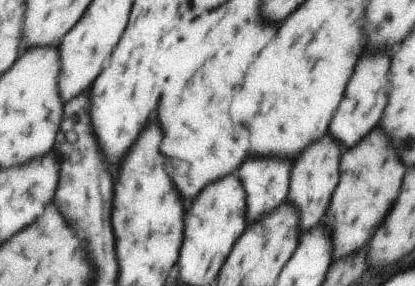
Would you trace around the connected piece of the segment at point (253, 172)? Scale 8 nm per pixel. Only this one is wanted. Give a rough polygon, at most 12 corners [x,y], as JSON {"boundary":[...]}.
{"boundary":[[248,157],[238,177],[248,185],[248,219],[288,195],[292,163]]}

